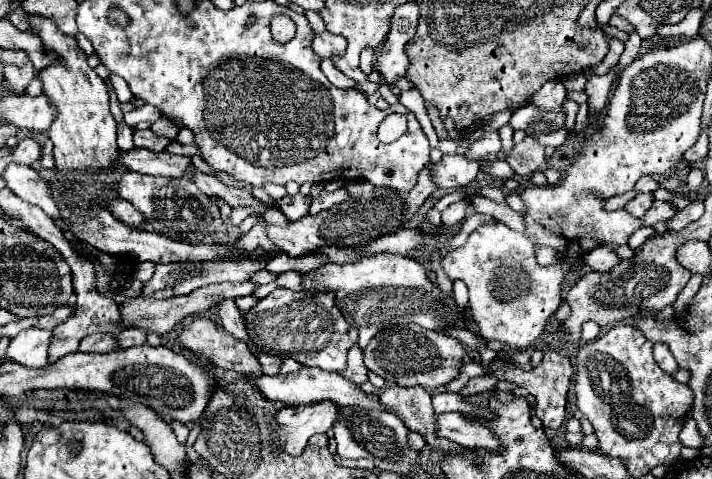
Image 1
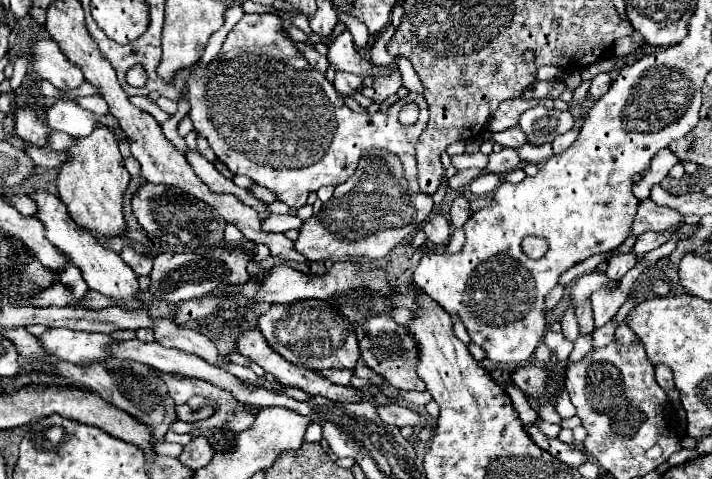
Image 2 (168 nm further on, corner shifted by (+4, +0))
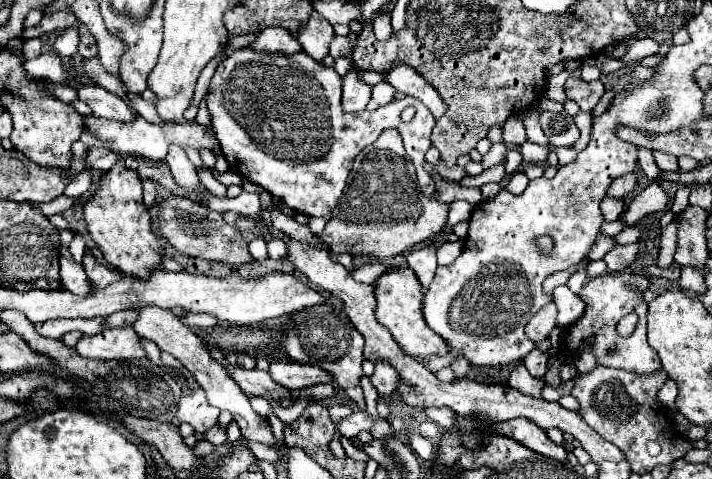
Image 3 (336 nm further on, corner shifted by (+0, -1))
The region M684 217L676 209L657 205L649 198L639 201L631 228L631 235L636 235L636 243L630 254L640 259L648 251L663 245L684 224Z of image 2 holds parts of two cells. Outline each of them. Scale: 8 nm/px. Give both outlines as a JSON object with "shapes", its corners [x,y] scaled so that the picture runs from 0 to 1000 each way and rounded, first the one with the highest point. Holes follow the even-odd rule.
{"shapes":[[[[912,413],[897,420],[893,451],[888,466],[886,491],[900,491],[919,482],[931,489],[942,480],[951,480],[962,463],[962,451],[949,443],[949,436],[923,428]]],[[[948,480],[934,484],[931,489],[921,489],[919,482],[906,484],[893,493],[890,514],[888,516],[885,530],[892,532],[895,539],[900,539],[907,532],[910,524],[921,520],[933,509],[941,493],[947,489]]]]}

